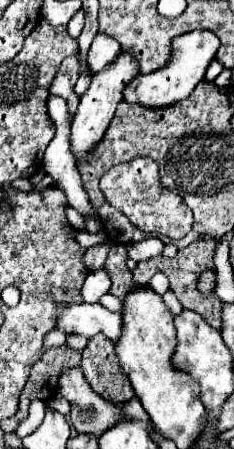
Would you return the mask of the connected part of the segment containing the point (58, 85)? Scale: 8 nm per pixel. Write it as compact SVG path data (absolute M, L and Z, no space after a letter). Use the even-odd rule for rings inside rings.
M74 53L74 57L66 57L66 61L62 61L60 71L56 73L56 77L50 85L50 95L64 97L68 101L68 109L72 115L78 107L78 95L74 93L74 85L78 81L80 71L82 69L80 69L80 61L78 61L78 53Z

